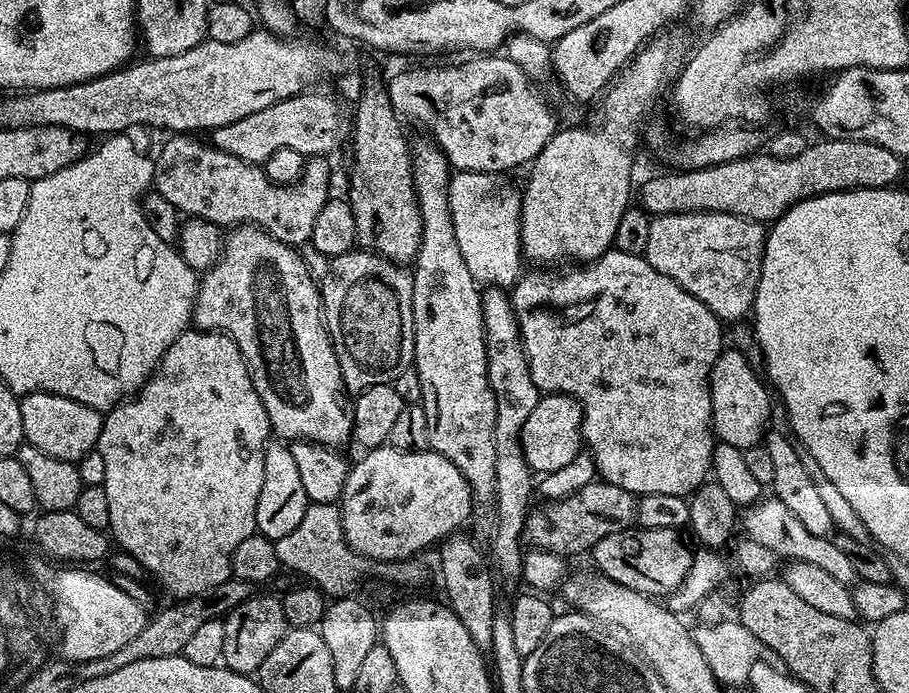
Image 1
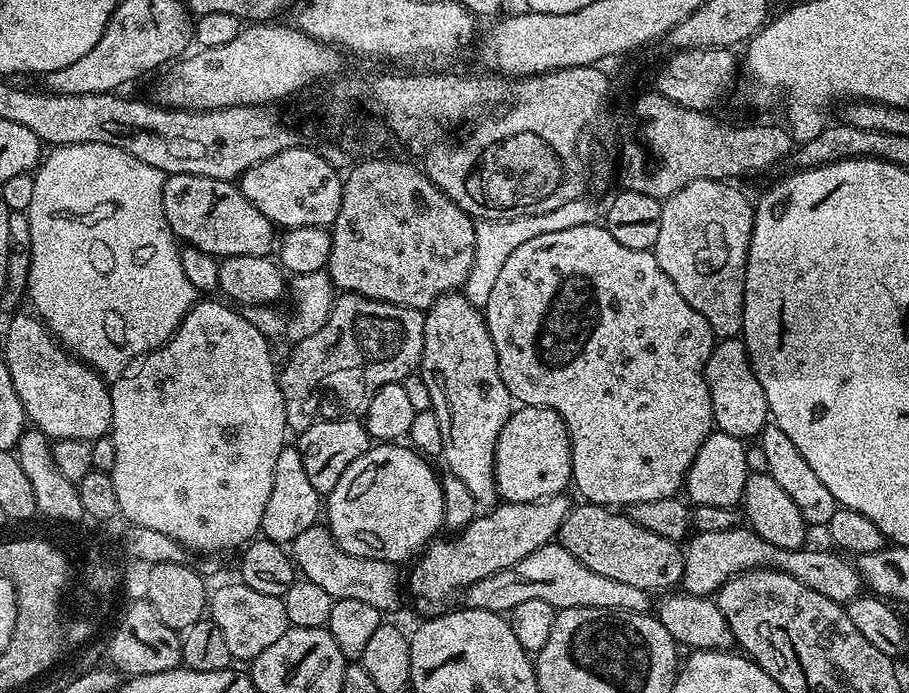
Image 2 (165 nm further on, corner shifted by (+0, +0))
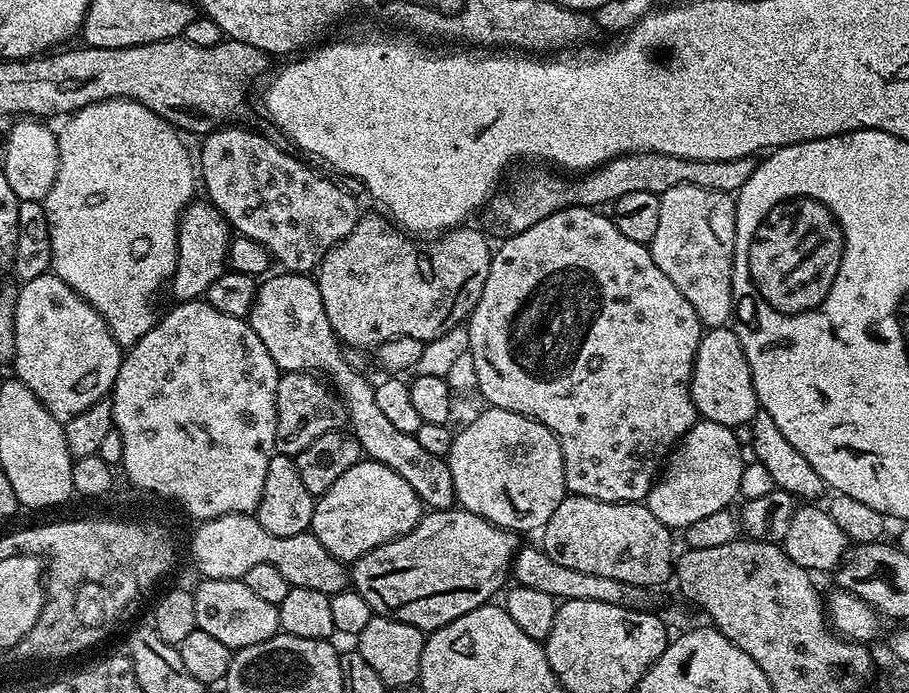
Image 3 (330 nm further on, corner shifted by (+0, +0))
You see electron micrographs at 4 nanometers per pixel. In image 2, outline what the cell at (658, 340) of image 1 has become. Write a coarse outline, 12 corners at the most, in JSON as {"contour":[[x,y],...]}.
{"contour":[[599,223],[503,263],[484,321],[589,504],[676,496],[710,322]]}

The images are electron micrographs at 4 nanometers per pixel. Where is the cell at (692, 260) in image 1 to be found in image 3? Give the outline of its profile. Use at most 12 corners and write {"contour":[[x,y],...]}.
{"contour":[[659,193],[650,251],[705,329],[733,319],[736,201]]}

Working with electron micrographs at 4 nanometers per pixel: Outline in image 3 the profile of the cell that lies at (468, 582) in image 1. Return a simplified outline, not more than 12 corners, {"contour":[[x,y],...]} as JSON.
{"contour":[[315,279],[259,281],[246,317],[281,373],[327,378],[367,459],[429,509],[456,504],[447,459],[382,415],[340,353]]}

